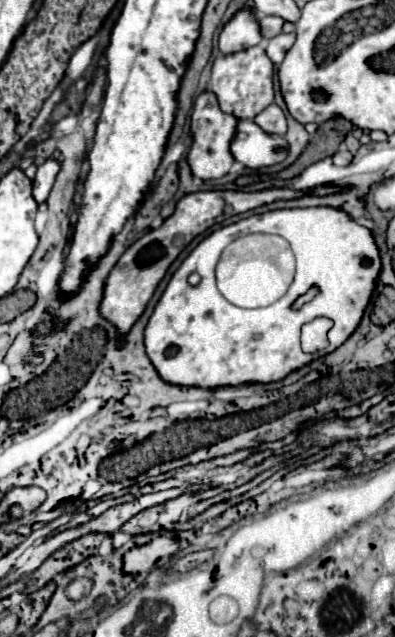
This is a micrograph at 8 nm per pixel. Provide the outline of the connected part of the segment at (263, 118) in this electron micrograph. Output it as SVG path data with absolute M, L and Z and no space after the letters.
M270 104L268 108L264 108L258 116L252 118L264 132L268 134L278 134L278 136L284 136L286 134L286 116L284 112L276 106L276 104Z

